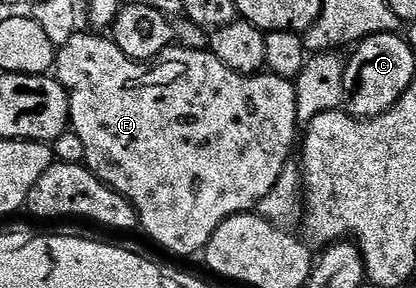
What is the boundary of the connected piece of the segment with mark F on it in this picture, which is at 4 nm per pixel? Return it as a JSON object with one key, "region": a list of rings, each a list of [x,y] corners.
{"region":[[[77,31],[69,42],[58,49],[55,57],[54,76],[60,85],[68,92],[70,103],[70,129],[86,143],[84,165],[102,183],[118,191],[136,208],[139,228],[156,245],[161,245],[168,253],[176,257],[192,257],[199,254],[207,245],[209,239],[218,231],[220,224],[239,213],[251,213],[259,206],[266,195],[278,183],[284,169],[289,168],[288,156],[298,145],[298,129],[300,121],[298,103],[296,102],[296,87],[289,78],[279,77],[267,71],[253,73],[235,73],[230,71],[207,48],[186,49],[183,47],[169,47],[150,61],[134,61],[116,46],[115,40],[108,35],[97,35],[95,32]]]}

